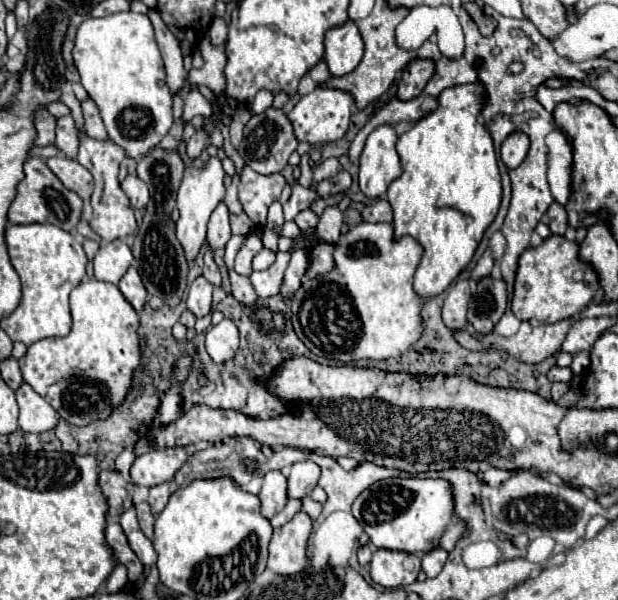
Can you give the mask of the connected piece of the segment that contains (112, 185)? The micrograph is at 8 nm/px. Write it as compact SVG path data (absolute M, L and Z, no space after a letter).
M79 133L81 137L81 147L79 147L79 155L77 161L87 167L95 179L95 191L91 195L91 205L93 205L93 217L89 221L91 229L97 231L101 235L101 239L105 241L115 241L115 239L125 239L127 235L131 235L135 231L135 215L133 209L129 205L127 195L121 191L119 181L117 181L117 171L119 171L119 163L125 157L125 149L119 147L113 141L97 141L87 137L85 133Z

